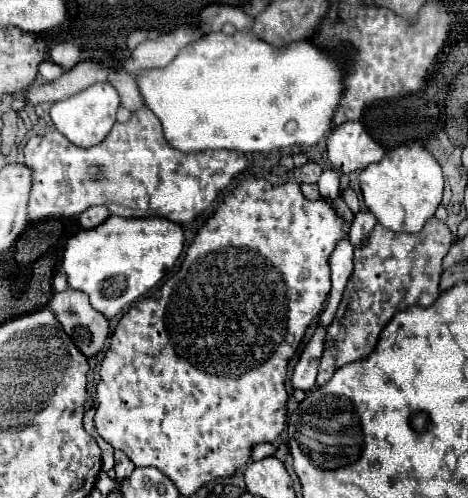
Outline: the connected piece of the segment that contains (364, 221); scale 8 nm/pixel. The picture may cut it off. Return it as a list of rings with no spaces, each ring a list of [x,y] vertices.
[[[358,211],[356,219],[354,219],[352,227],[350,227],[350,243],[354,247],[358,247],[374,225],[376,225],[376,221],[374,221],[374,215],[370,211]]]

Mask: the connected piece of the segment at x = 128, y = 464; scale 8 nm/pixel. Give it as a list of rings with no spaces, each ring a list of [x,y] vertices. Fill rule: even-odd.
[[[114,451],[114,459],[116,459],[116,479],[124,479],[134,471],[132,461],[122,453],[122,451]]]

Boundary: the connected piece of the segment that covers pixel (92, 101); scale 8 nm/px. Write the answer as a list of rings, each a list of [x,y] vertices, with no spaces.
[[[104,81],[104,83],[94,83],[80,93],[54,103],[50,107],[50,117],[56,129],[64,137],[68,137],[74,145],[92,147],[92,145],[98,145],[110,133],[112,125],[116,123],[118,107],[120,107],[120,93],[116,91],[114,85],[110,85],[110,81]]]

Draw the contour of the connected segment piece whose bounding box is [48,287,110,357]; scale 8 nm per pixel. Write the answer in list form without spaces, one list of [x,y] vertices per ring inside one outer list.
[[[70,287],[60,293],[54,291],[48,307],[86,357],[94,357],[102,351],[110,333],[110,323],[90,305],[86,293],[78,293]]]

